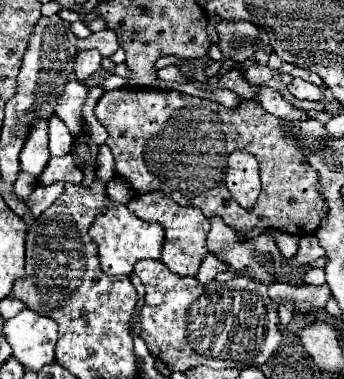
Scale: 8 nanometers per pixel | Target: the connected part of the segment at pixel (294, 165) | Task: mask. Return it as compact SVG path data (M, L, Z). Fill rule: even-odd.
M126 86L120 90L106 90L102 94L96 104L96 118L108 130L106 146L112 150L116 176L126 180L136 194L160 190L182 206L200 208L208 220L220 216L234 230L274 228L288 234L314 234L326 216L326 204L318 190L318 172L304 160L296 140L282 134L280 118L264 112L264 108L260 108L254 100L242 100L238 110L228 110L218 102L180 94L176 90ZM236 148L252 152L260 164L262 194L250 212L240 206L232 206L232 196L224 182L228 156Z

